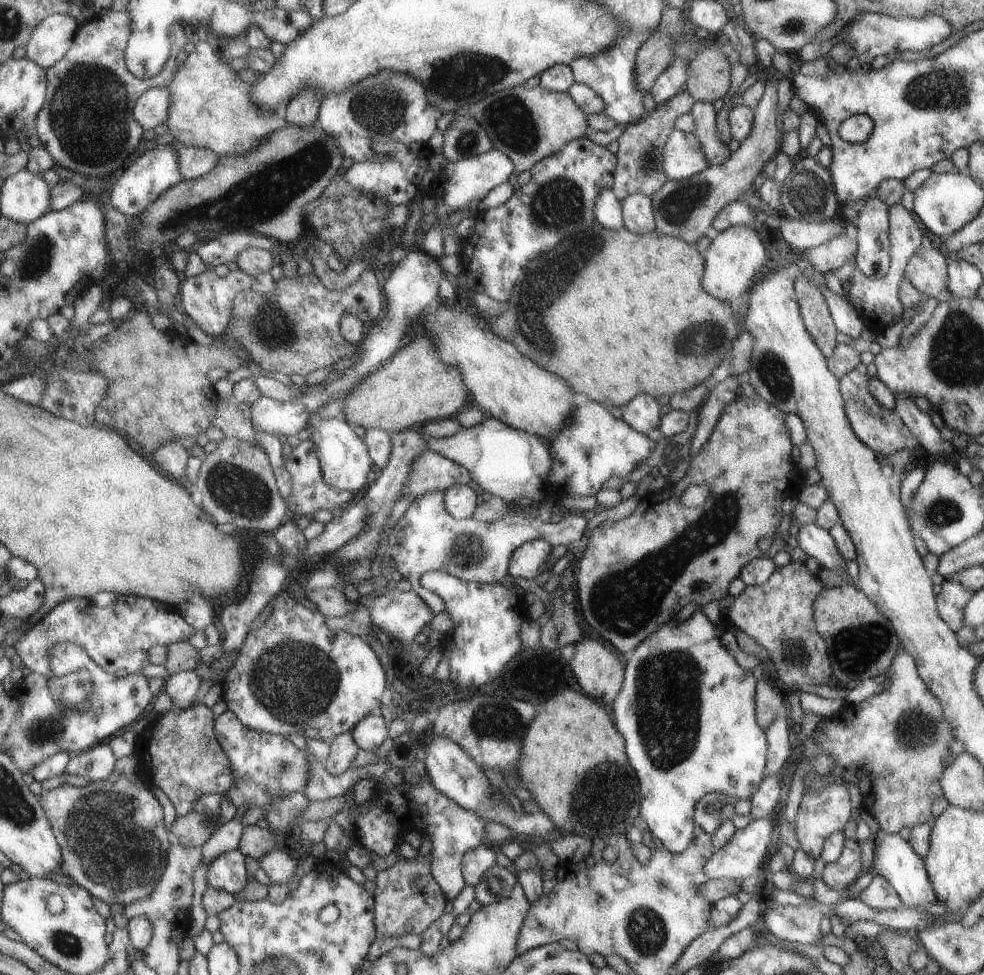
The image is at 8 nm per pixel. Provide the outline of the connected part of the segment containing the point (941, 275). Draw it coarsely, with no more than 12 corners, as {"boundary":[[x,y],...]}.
{"boundary":[[932,247],[909,257],[903,276],[917,292],[941,302],[946,258]]}

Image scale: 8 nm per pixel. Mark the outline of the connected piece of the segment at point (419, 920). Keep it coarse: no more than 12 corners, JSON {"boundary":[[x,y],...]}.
{"boundary":[[431,854],[374,879],[378,936],[421,935],[447,910]]}

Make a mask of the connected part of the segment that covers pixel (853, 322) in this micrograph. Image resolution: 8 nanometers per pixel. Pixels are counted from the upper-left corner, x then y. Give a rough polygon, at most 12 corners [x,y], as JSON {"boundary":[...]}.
{"boundary":[[822,295],[837,332],[852,339],[865,323],[847,298]]}

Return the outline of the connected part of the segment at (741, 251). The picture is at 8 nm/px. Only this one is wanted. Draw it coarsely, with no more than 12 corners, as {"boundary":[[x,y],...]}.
{"boundary":[[752,226],[718,232],[703,252],[701,286],[731,302],[765,262]]}

